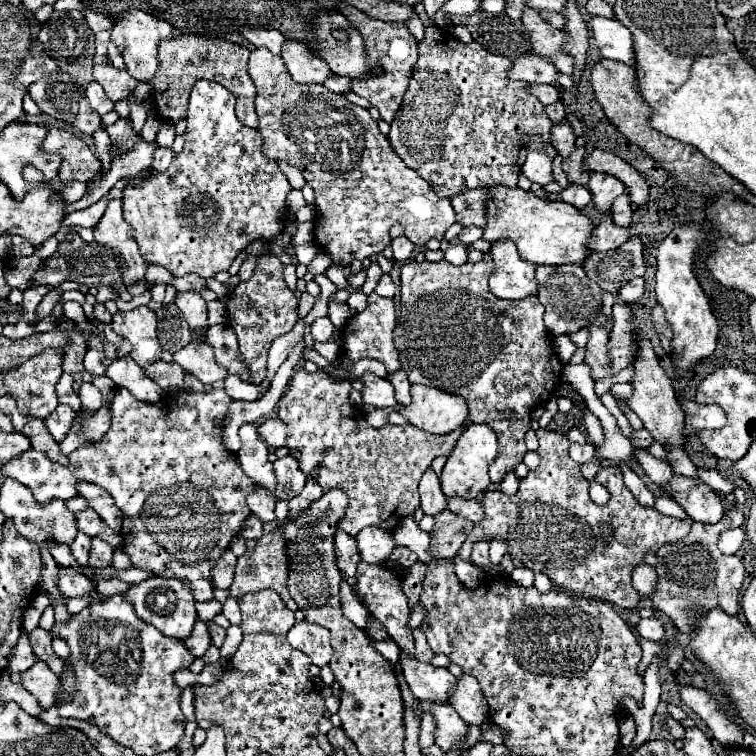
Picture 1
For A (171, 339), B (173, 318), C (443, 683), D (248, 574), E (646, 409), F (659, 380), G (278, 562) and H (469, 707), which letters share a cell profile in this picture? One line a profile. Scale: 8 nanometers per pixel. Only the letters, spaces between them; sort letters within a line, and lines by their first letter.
A B
C
D G
E F
H

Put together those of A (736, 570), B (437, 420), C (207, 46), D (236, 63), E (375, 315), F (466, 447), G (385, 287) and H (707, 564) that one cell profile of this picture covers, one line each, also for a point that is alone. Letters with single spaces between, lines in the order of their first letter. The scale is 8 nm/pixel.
A H
B
C D
E
F
G

